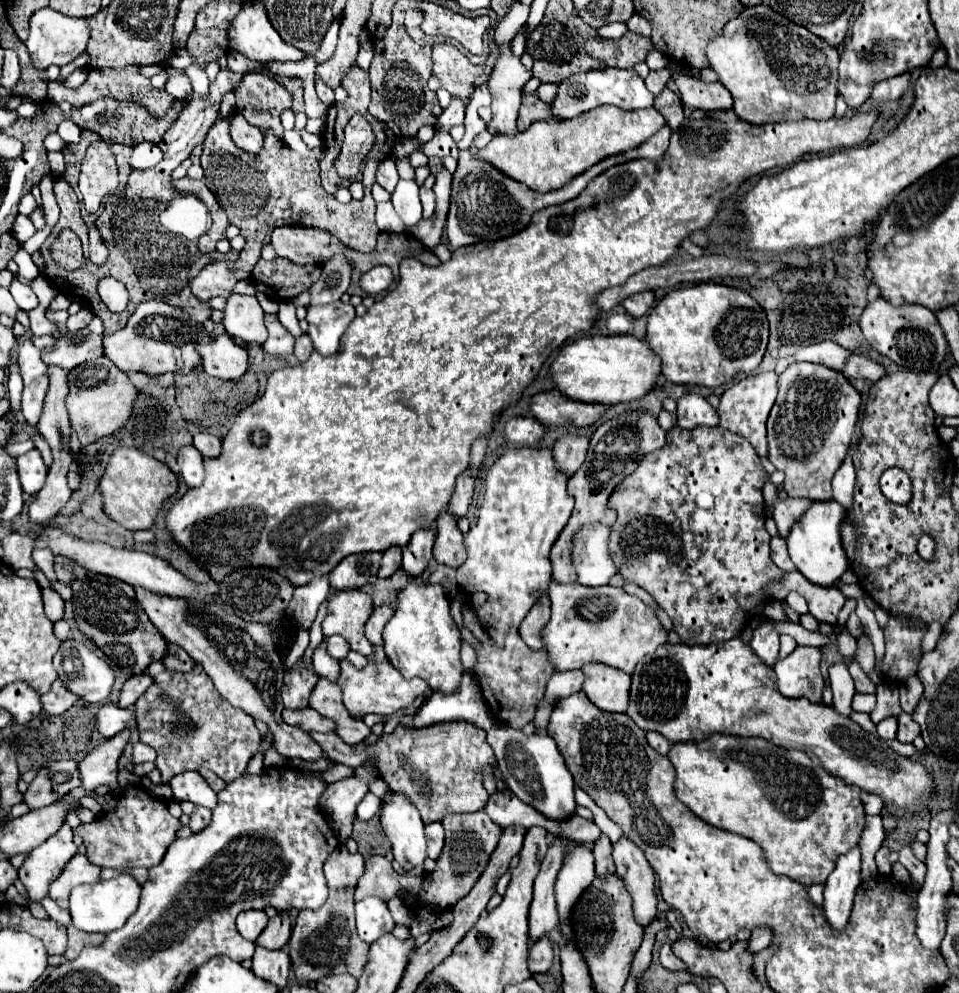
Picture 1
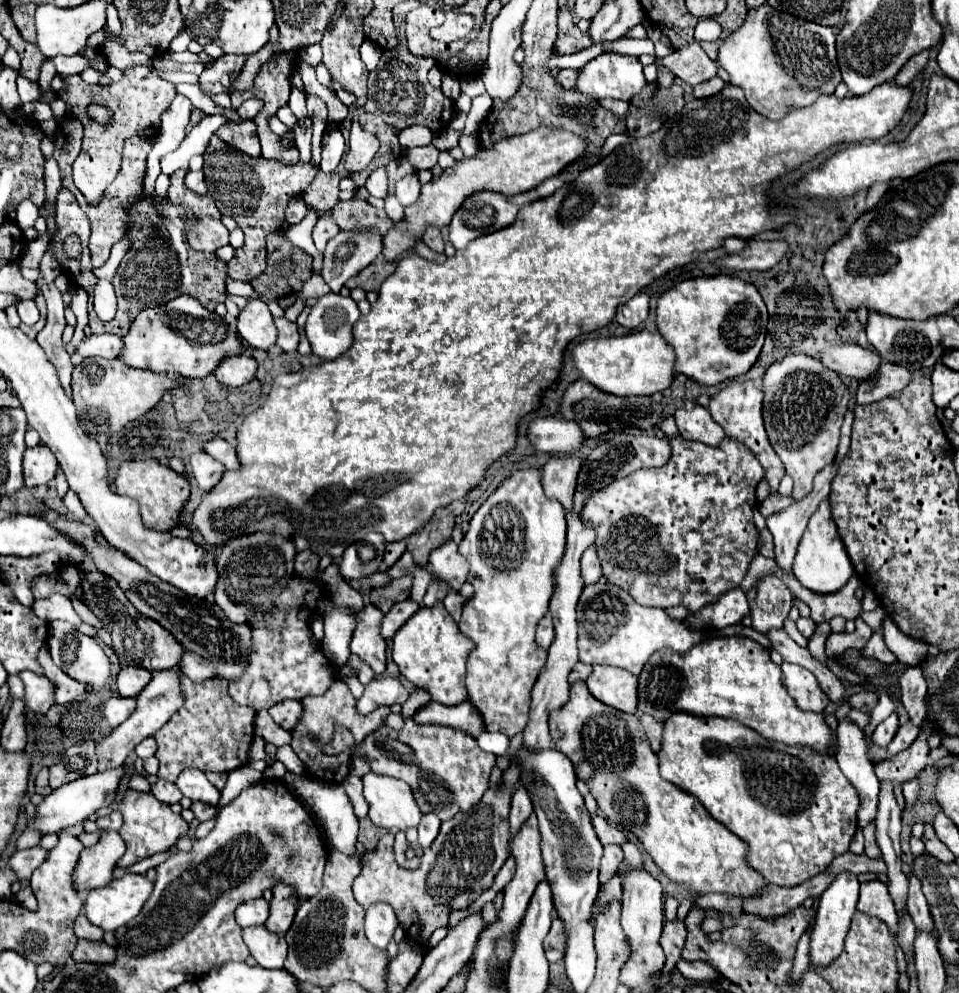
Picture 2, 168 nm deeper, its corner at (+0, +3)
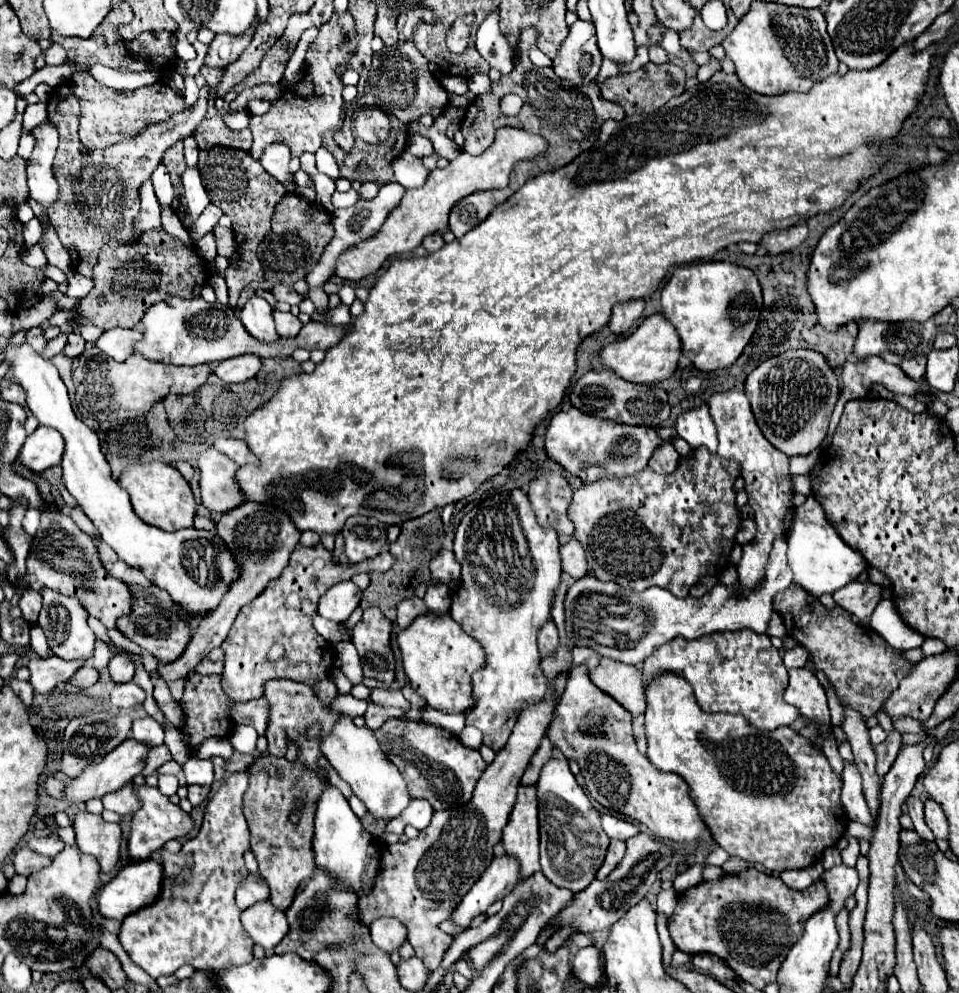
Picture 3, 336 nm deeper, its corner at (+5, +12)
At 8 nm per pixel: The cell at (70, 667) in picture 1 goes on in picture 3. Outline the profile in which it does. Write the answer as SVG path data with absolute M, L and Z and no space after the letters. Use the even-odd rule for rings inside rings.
M40 590L40 594L42 594L42 610L40 610L38 624L44 630L52 652L64 660L90 658L94 652L96 636L88 626L88 612L84 612L84 606L80 606L80 602L76 602L76 598L56 594L54 590Z

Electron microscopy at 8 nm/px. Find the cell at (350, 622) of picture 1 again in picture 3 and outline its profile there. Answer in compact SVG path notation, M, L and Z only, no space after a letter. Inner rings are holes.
M378 608L364 610L362 620L354 626L354 646L360 654L360 660L364 662L362 664L364 676L376 678L382 684L392 684L396 680L396 660L394 660L394 652L390 648L390 632L392 632L392 622Z

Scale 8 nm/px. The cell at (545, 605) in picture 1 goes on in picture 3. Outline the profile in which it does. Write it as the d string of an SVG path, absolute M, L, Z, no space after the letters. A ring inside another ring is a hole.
M546 622L546 626L540 630L538 634L538 648L540 648L540 654L542 658L546 658L548 654L552 654L552 650L556 650L556 646L560 644L560 638L558 638L558 630L554 626L554 622Z

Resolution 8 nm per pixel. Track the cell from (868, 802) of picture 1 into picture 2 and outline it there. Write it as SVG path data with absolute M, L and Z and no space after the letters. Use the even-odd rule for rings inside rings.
M839 719L837 727L839 737L839 753L837 761L845 777L853 783L861 797L861 807L857 811L859 825L865 827L875 819L877 813L877 797L879 797L879 781L873 771L873 763L867 755L867 741L863 731L849 719Z

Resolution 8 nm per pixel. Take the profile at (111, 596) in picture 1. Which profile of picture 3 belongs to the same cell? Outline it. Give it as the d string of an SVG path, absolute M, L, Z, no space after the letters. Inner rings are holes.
M136 604L130 616L124 616L118 620L118 628L126 638L134 640L152 656L156 656L160 664L168 664L180 658L180 654L184 652L184 646L188 646L188 638L192 638L192 632L184 622L184 618L176 618L176 614L172 614L170 610L164 610L152 604Z

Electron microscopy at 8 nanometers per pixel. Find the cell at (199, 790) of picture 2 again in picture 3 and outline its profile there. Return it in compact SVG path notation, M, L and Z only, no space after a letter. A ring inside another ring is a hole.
M190 758L182 768L184 768L184 776L188 784L206 784L206 786L212 784L212 776L214 776L212 760Z

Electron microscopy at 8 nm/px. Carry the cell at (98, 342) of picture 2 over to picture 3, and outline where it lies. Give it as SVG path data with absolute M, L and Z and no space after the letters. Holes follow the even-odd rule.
M112 328L100 336L96 346L106 352L110 358L116 362L124 362L134 354L134 344L142 338L138 330L128 330L128 328Z

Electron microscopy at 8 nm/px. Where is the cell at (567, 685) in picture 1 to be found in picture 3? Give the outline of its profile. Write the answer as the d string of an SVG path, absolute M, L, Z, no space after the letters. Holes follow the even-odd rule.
M574 646L572 648L572 662L578 666L578 664L586 664L590 670L592 668L596 668L598 666L598 662L600 662L600 654L596 654L594 650L590 650L590 648L578 648L578 646Z

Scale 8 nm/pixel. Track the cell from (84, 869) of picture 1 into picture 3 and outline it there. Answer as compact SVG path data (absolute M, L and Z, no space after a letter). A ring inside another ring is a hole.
M78 812L74 818L76 842L84 854L98 860L102 872L110 872L120 860L122 828L120 824L104 822L102 816L90 812Z

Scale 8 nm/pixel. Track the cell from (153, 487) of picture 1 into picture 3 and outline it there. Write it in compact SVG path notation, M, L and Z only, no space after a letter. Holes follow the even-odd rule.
M150 462L150 464L134 464L120 476L120 486L128 492L132 500L134 512L148 522L150 526L162 528L166 532L176 532L182 528L192 528L196 508L190 484L182 478L182 474L164 462Z

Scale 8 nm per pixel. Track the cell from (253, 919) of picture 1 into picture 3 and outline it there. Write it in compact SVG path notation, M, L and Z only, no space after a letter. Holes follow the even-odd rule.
M246 872L238 890L236 890L236 906L240 910L250 908L252 904L268 898L268 884L260 878L258 872Z

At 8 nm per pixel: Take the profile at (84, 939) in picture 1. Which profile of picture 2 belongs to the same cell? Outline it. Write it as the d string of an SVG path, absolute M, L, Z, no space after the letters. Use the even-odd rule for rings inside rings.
M79 939L73 951L73 961L91 961L91 963L111 963L115 959L115 949L105 941Z

